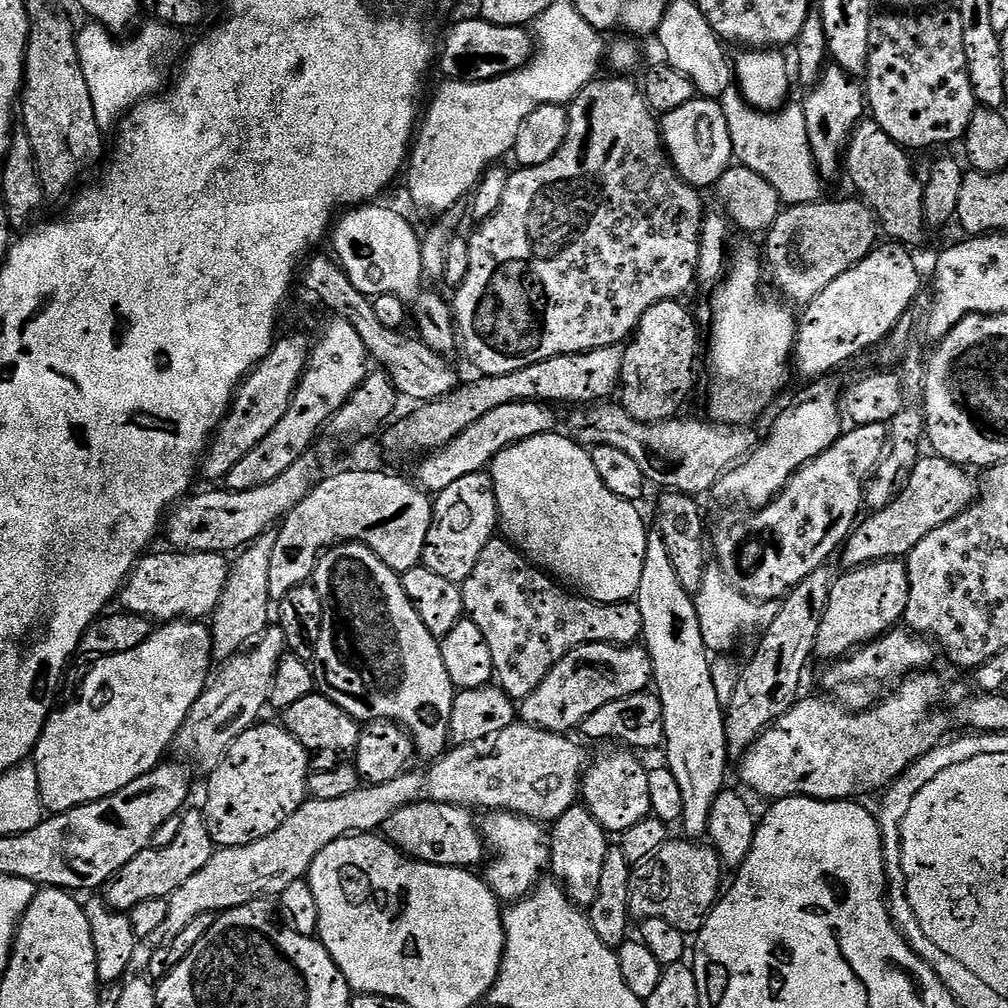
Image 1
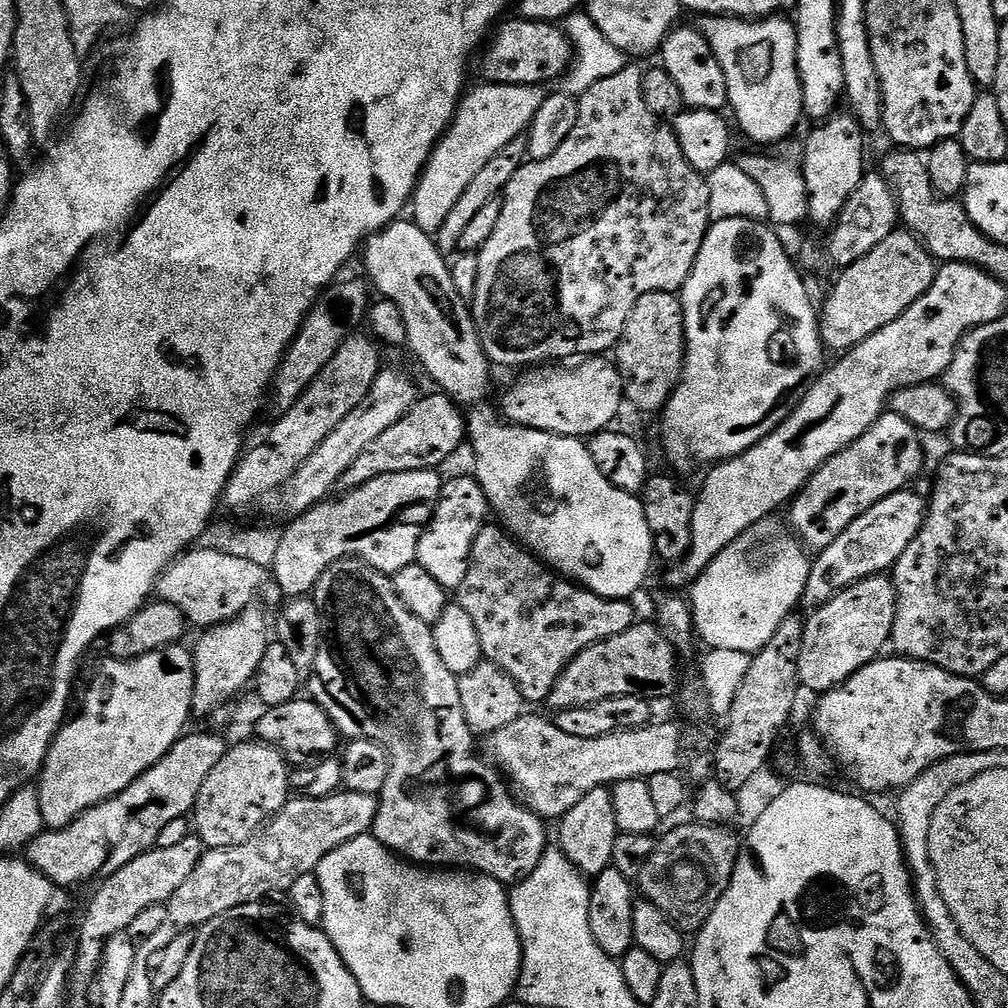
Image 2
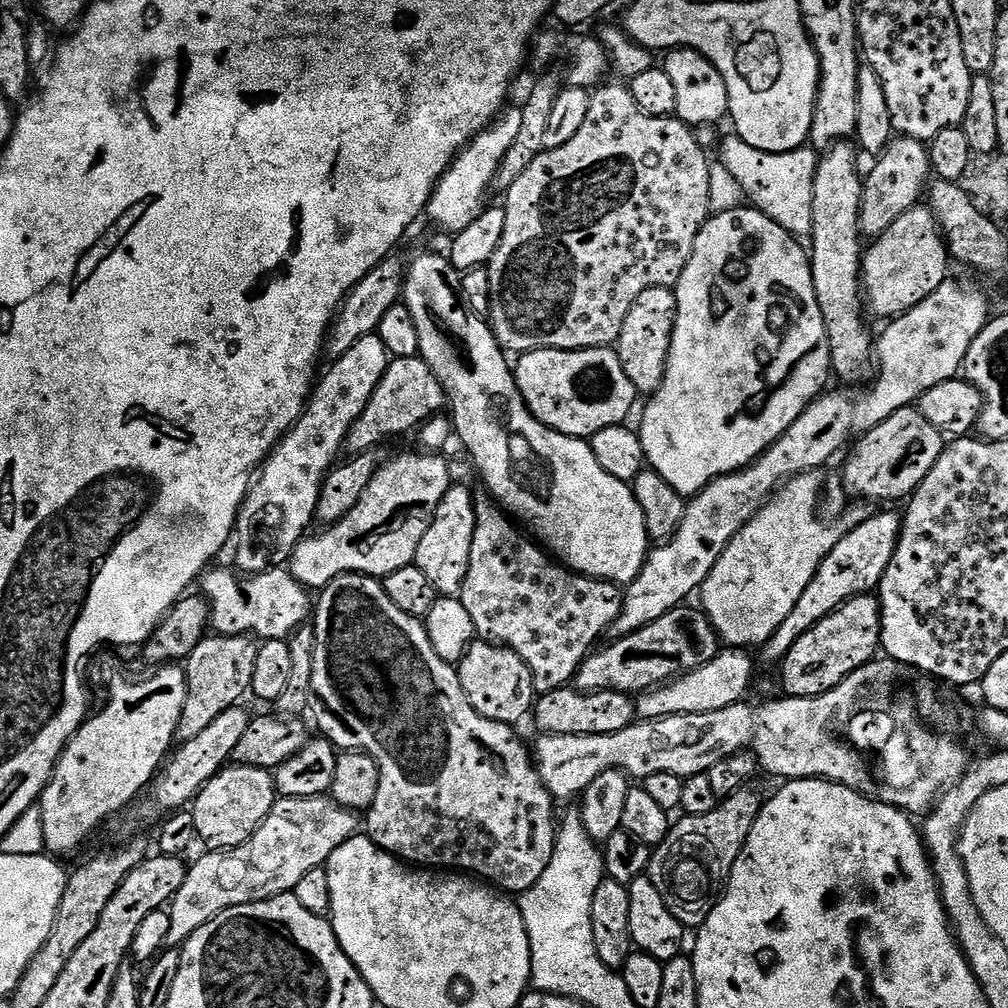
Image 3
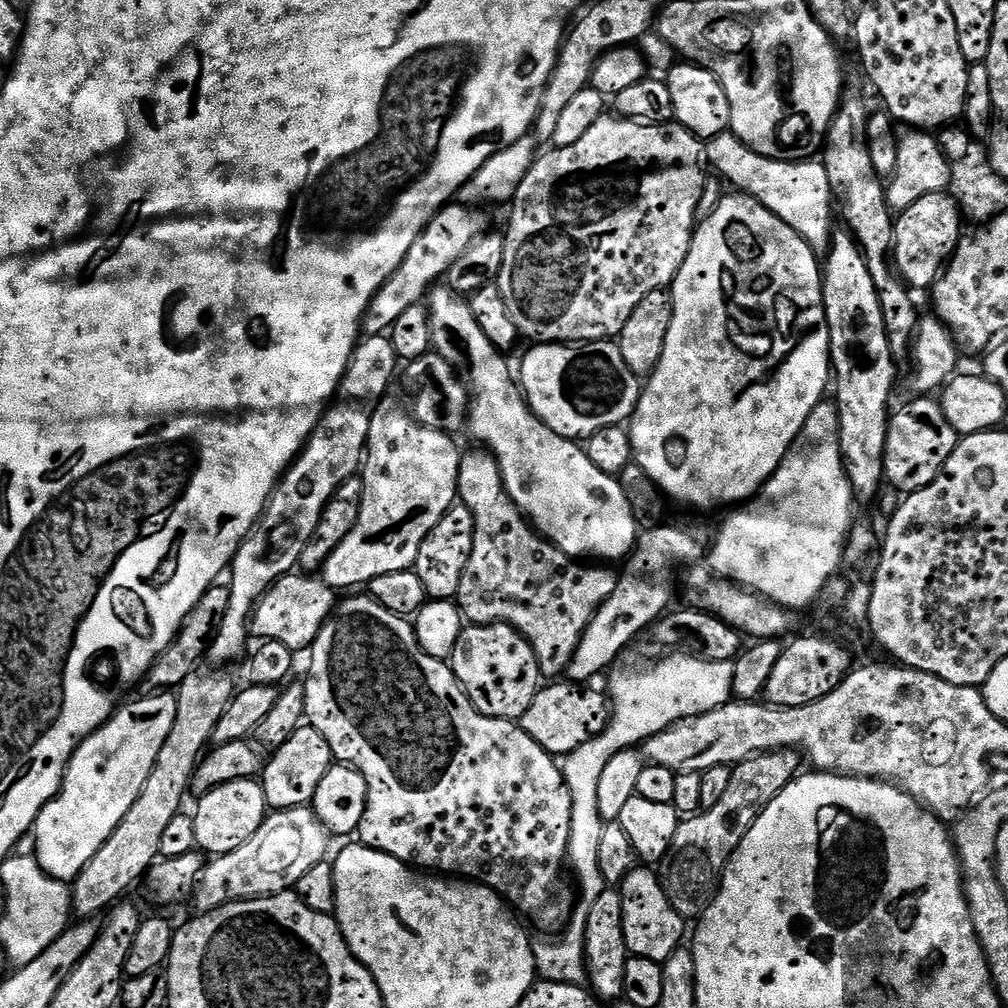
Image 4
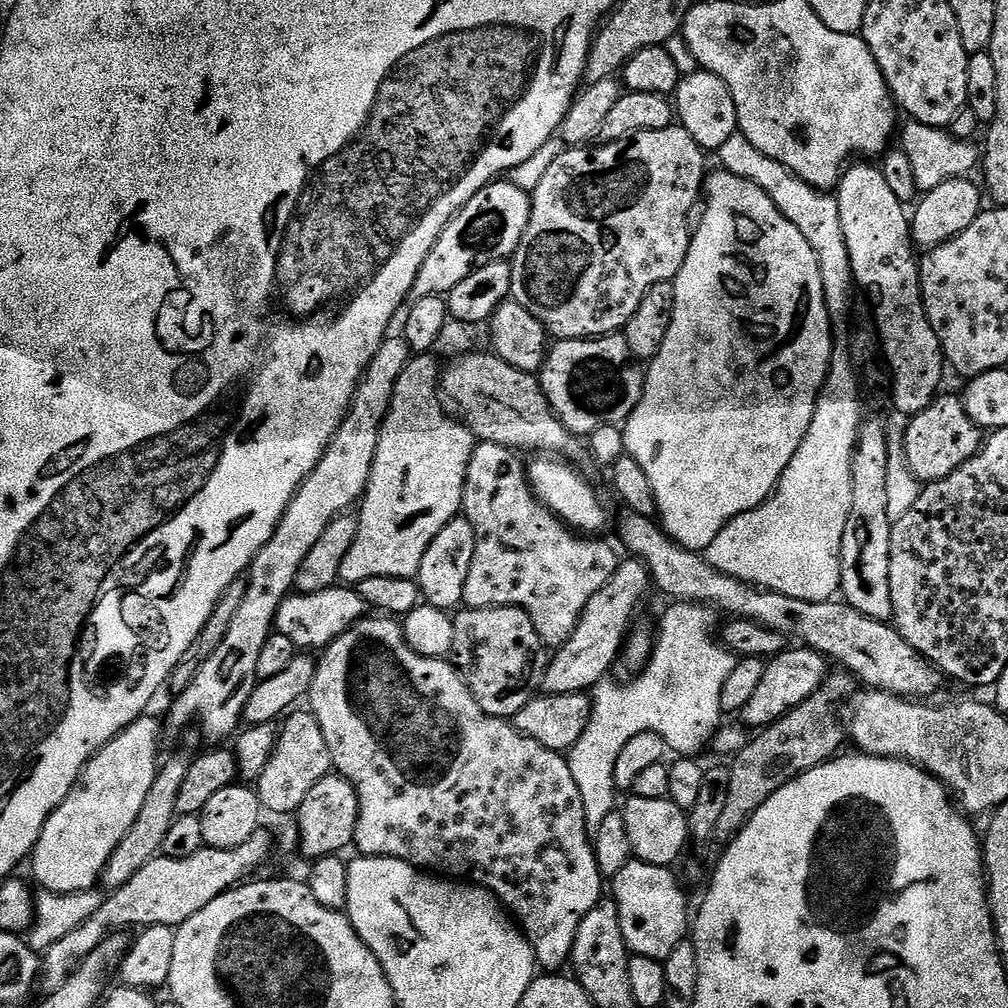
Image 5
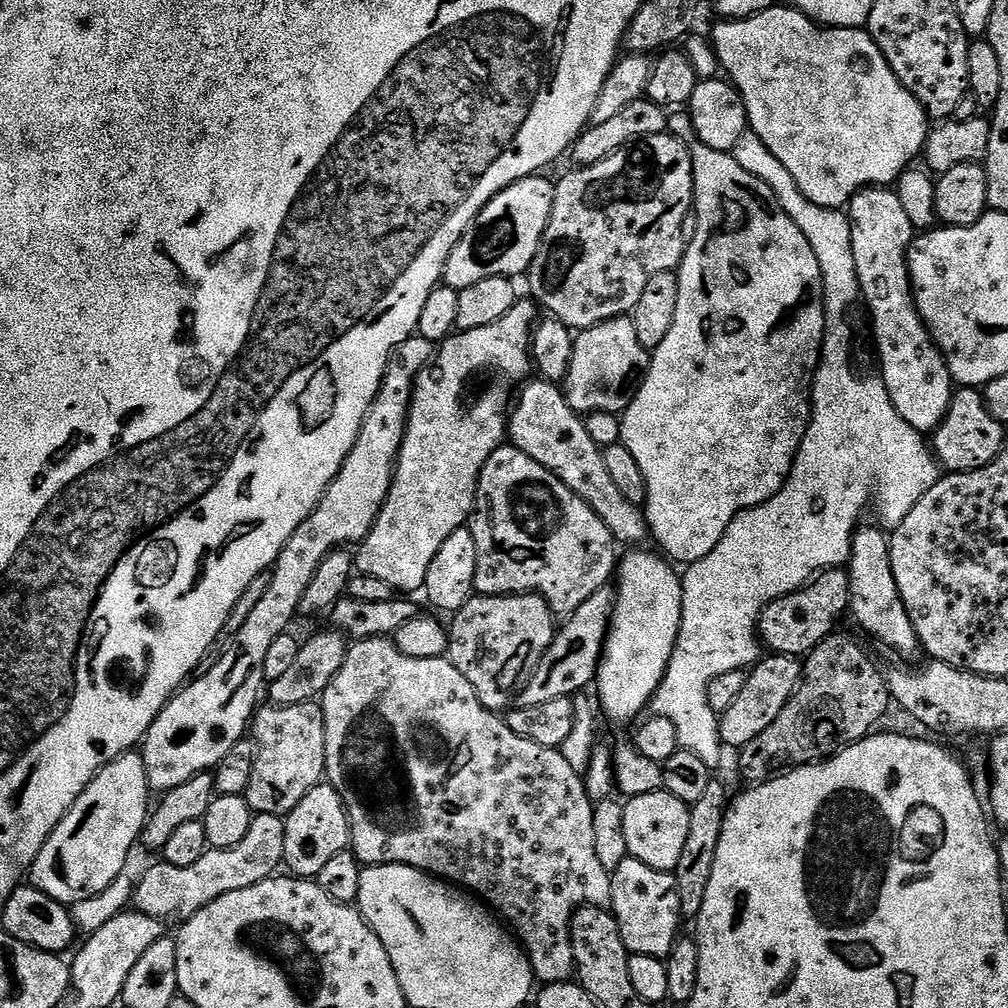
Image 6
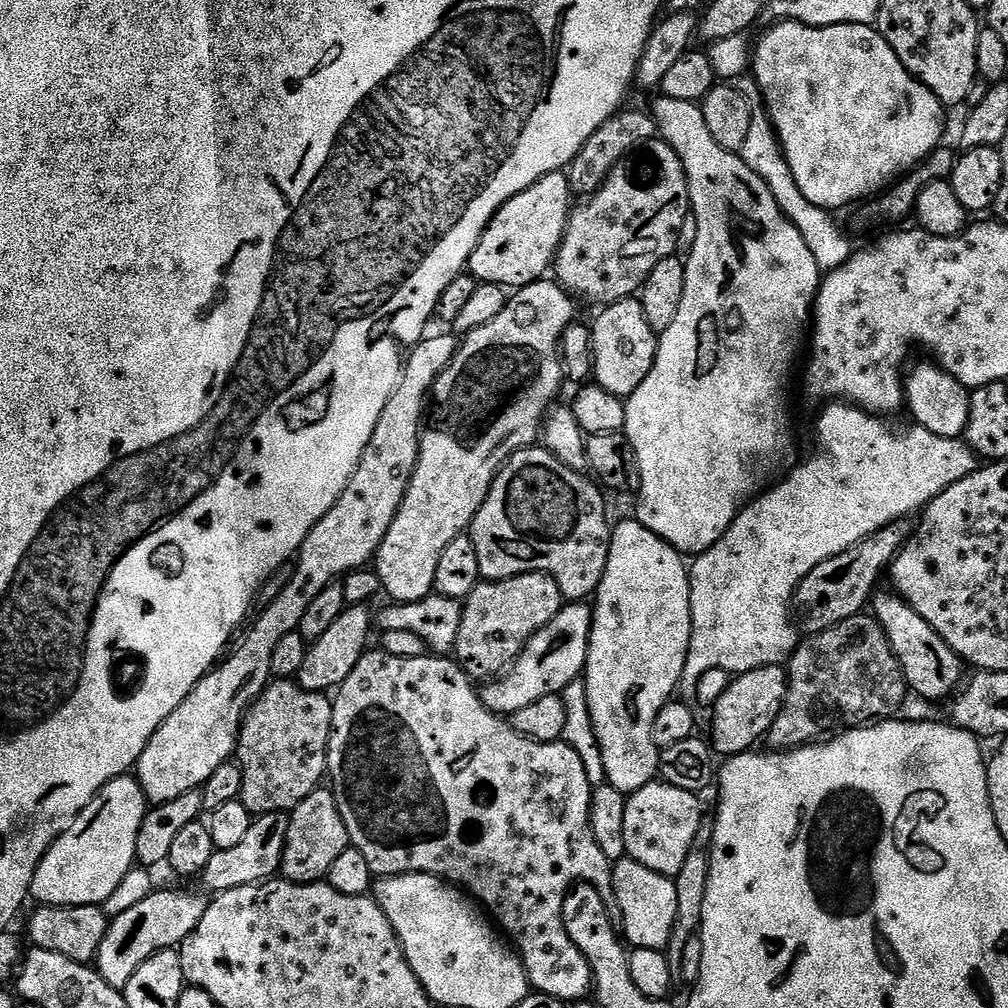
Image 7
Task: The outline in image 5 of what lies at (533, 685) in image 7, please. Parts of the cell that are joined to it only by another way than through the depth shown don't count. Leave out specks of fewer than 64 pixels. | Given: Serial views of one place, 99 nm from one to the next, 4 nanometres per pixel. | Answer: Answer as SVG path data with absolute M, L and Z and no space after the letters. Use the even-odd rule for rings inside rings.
M624 558L619 561L606 586L586 602L586 610L580 615L574 634L565 644L555 649L554 655L544 669L543 691L547 694L574 694L588 692L603 676L613 670L612 663L618 660L622 649L633 627L632 619L650 589L648 567L635 558Z

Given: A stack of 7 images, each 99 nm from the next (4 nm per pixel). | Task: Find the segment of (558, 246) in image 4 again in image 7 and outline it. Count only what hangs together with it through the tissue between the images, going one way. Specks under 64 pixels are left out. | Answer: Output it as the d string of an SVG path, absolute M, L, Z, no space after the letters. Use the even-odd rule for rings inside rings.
M659 138L646 142L635 149L627 158L620 160L618 166L614 166L614 170L610 170L610 174L606 178L606 182L598 189L587 202L575 209L568 218L568 225L564 231L564 240L560 244L560 248L556 251L554 261L554 276L561 288L565 288L569 296L577 301L589 300L592 304L600 304L599 306L607 306L609 304L617 304L619 300L626 300L635 297L643 288L646 278L650 274L650 270L654 270L654 266L658 266L658 262L662 262L662 258L673 255L677 251L680 242L680 231L682 224L690 213L690 201L688 198L688 179L684 173L682 162L678 158L678 154L674 154L674 150L664 140Z

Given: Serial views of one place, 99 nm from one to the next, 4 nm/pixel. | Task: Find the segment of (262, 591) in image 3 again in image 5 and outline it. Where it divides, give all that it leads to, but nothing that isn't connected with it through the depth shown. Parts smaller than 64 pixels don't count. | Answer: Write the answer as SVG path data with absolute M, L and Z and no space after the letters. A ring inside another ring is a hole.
M337 586L318 590L314 594L296 592L287 596L276 615L275 631L286 634L297 649L323 650L335 642L343 632L353 628L359 620L365 619L366 605L359 591L352 586Z

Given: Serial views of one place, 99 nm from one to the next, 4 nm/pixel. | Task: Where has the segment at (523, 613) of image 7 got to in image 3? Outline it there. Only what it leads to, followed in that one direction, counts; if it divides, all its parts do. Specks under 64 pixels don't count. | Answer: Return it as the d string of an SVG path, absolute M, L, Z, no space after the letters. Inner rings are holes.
M477 639L460 660L458 671L462 690L470 706L482 714L482 718L516 726L527 712L529 715L533 711L532 675L526 662L522 662L514 650L505 648L502 644L489 644L487 640Z

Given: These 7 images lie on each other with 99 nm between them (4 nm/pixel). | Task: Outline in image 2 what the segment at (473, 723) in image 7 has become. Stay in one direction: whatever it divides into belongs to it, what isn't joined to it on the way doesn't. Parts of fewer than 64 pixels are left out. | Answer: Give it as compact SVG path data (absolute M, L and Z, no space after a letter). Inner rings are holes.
M339 560L331 564L316 583L314 599L320 605L320 613L324 616L324 641L318 650L314 673L315 679L320 679L320 684L313 686L310 692L311 699L315 700L318 706L322 706L322 710L326 710L341 737L348 740L373 740L381 744L388 755L388 777L386 786L378 797L380 809L374 825L376 840L386 845L397 856L417 866L443 866L448 870L481 872L483 876L494 878L505 886L518 884L521 880L530 878L530 874L534 874L534 866L542 862L542 854L550 846L548 832L544 829L545 821L517 799L509 781L487 759L484 761L476 757L477 737L466 722L466 714L462 714L462 702L458 694L460 681L457 676L450 674L450 670L446 670L442 658L438 658L430 625L414 618L414 614L410 614L410 610L402 606L391 579L385 573L374 570L365 560Z

